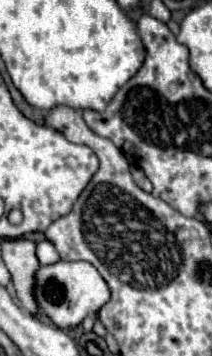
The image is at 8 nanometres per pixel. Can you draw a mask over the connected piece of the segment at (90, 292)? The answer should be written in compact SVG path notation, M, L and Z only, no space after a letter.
M58 261L44 265L36 271L34 277L34 295L40 313L60 329L74 329L82 323L84 317L94 315L106 303L106 299L110 299L110 287L106 287L106 281L102 279L102 275L98 275L96 267L86 261Z

